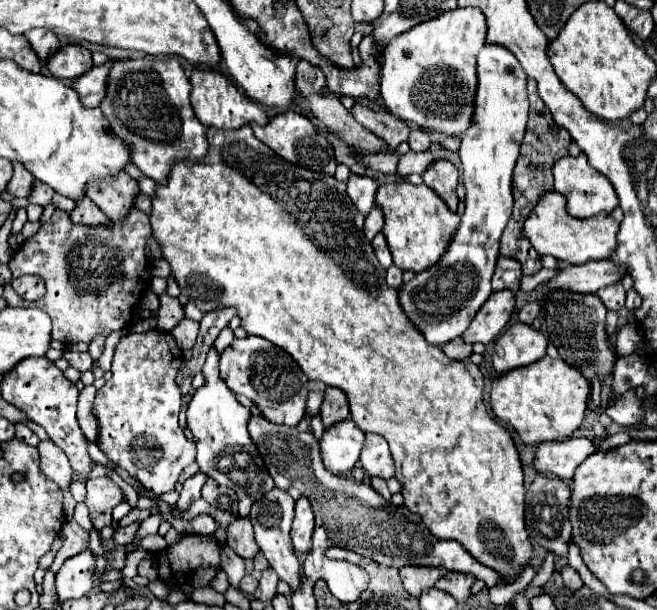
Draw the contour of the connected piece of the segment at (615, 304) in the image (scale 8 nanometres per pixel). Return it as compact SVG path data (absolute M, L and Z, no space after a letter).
M621 283L609 285L609 287L605 287L605 289L599 289L597 295L601 297L601 301L605 303L607 309L619 311L619 309L623 309L623 305L625 305L625 289L623 289Z

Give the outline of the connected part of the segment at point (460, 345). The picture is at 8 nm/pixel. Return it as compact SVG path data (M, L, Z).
M461 337L449 341L447 345L441 347L443 353L449 357L449 359L455 359L455 361L461 361L461 359L467 359L473 351L471 351L471 345L465 345L465 341Z

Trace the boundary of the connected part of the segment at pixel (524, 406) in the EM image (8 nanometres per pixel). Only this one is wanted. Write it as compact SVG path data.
M545 355L531 365L517 367L499 375L493 381L489 401L497 419L513 427L525 443L535 445L571 437L583 423L589 393L589 383L577 369L571 369L561 359L551 359Z

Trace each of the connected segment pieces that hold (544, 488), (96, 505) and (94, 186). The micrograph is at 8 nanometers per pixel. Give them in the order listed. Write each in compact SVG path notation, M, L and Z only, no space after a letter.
M537 475L537 479L527 489L527 497L525 497L527 531L531 533L533 543L557 555L567 555L567 541L571 539L569 499L571 499L571 489L563 481L551 479L545 475Z
M101 477L101 479L87 481L85 505L89 509L95 529L103 529L103 527L111 525L111 511L121 501L123 501L123 491L111 479Z
M127 173L109 177L105 181L89 181L85 195L111 219L119 221L133 207L133 199L139 195L139 185Z

